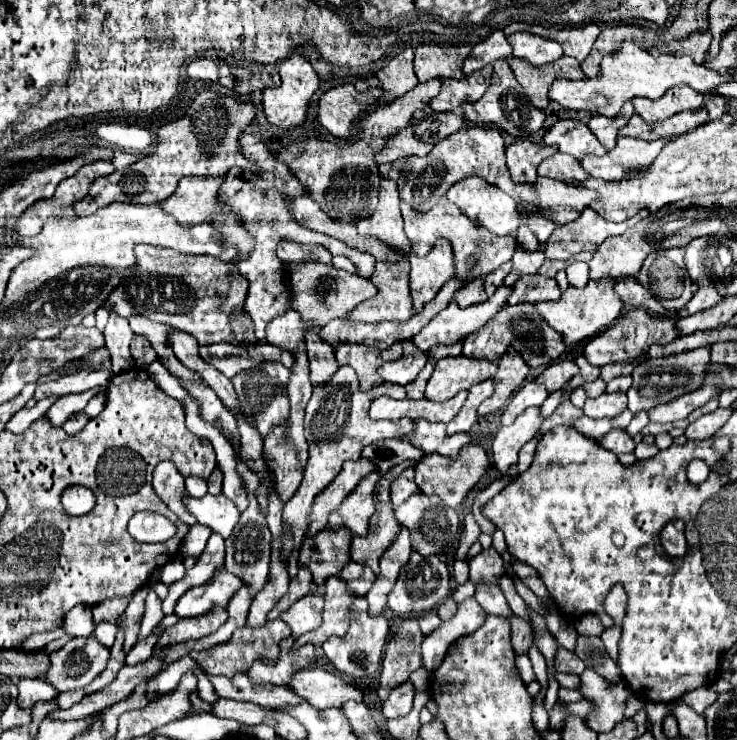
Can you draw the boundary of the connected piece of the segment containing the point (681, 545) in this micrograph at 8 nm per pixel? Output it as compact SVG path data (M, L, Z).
M668 522L662 528L662 532L660 532L660 544L666 550L666 554L672 556L672 558L680 558L680 556L684 556L688 552L688 544L686 544L684 532L678 532L672 522Z

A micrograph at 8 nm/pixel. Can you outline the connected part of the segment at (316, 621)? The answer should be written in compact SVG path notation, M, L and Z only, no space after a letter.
M312 584L312 590L314 590L312 596L304 596L296 604L292 604L292 608L288 612L284 612L280 616L290 626L292 638L298 638L310 630L316 630L322 624L324 600L322 600L320 588L316 584Z

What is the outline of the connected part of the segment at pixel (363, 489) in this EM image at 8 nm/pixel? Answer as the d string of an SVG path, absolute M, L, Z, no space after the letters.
M372 472L350 492L350 496L342 502L340 510L330 516L330 526L334 526L334 530L348 528L356 536L368 534L368 520L376 510L374 508L374 488L376 488L378 478L380 474Z

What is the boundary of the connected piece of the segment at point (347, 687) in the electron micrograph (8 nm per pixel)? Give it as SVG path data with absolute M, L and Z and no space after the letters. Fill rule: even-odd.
M322 668L316 670L300 670L292 676L290 686L296 690L298 696L302 696L312 706L324 710L324 708L342 708L344 702L354 700L362 702L362 692L346 682L342 676L326 672Z

